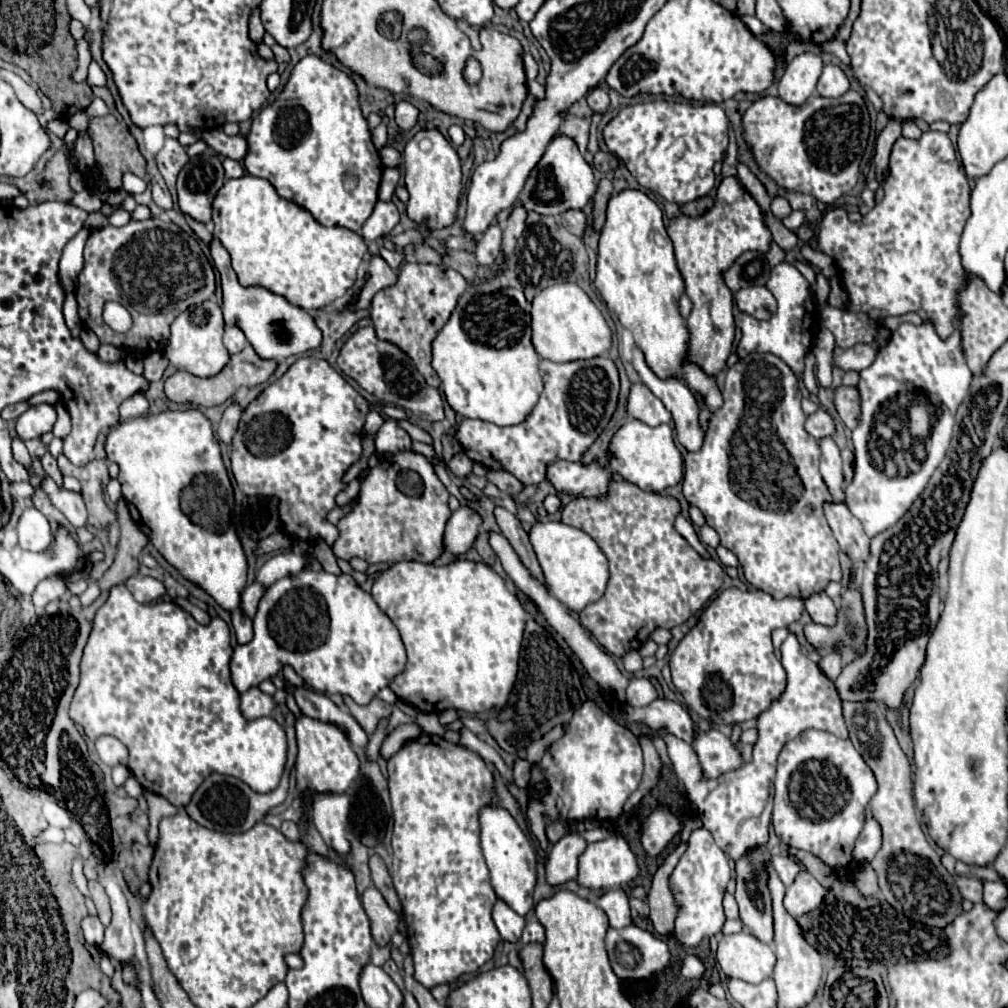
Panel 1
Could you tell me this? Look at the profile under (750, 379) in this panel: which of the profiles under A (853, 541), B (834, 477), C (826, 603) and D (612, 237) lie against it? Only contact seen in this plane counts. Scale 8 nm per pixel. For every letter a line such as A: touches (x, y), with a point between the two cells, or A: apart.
A: touches (830, 526)
B: touches (820, 472)
C: touches (813, 593)
D: touches (722, 402)

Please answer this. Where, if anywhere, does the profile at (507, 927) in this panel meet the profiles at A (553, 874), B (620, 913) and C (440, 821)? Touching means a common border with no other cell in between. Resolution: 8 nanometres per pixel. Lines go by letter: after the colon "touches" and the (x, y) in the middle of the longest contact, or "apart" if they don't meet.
A: apart
B: apart
C: touches (493, 919)

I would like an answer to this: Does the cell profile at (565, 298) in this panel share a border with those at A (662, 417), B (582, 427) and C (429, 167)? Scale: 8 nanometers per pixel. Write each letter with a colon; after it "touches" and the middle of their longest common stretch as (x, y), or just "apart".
A: apart
B: touches (574, 360)
C: apart

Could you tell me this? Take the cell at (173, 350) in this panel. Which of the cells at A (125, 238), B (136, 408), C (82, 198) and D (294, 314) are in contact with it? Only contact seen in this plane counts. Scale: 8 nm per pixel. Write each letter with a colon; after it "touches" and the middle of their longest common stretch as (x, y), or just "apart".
A: touches (178, 315)
B: apart
C: apart
D: touches (223, 317)

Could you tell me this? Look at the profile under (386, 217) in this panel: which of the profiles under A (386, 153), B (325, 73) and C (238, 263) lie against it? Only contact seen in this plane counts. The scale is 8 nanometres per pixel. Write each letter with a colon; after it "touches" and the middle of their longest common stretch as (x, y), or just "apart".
A: apart
B: touches (368, 217)
C: touches (363, 238)

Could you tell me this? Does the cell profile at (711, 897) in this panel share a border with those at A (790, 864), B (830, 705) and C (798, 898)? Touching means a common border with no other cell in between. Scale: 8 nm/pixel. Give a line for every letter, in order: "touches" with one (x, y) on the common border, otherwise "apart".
A: apart
B: touches (716, 842)
C: apart

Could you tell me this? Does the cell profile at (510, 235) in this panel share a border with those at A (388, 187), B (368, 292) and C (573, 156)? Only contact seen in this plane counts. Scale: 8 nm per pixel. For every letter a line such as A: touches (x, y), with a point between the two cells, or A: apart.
A: apart
B: apart
C: touches (524, 207)

